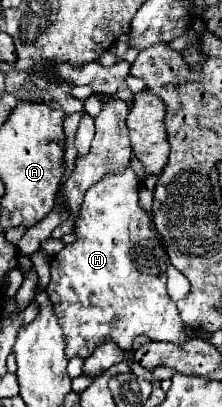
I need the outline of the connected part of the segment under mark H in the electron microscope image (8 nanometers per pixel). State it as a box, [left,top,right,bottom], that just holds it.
[46,167,192,359]

